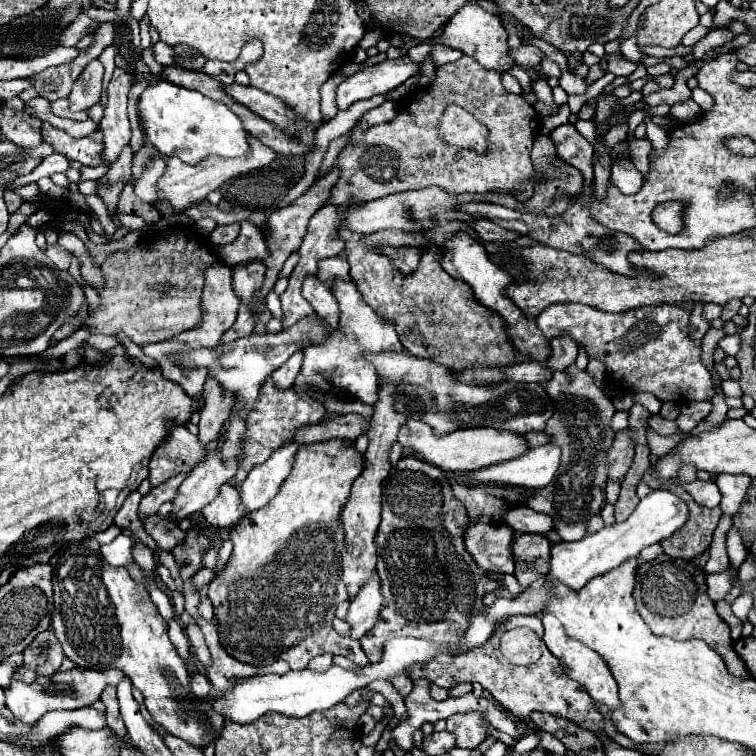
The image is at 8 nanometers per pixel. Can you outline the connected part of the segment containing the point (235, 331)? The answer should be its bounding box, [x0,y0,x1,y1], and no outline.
[220,305,254,345]

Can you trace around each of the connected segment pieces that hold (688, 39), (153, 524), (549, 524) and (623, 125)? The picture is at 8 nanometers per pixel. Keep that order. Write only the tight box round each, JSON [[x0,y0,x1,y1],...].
[[680,25,708,47],[144,515,186,551],[506,507,556,535],[603,122,629,150]]

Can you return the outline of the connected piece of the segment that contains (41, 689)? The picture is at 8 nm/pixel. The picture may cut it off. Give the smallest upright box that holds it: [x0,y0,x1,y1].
[6,667,126,725]

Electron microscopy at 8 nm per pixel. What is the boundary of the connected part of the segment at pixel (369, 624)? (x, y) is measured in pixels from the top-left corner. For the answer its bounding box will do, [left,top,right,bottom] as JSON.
[344,573,382,639]

